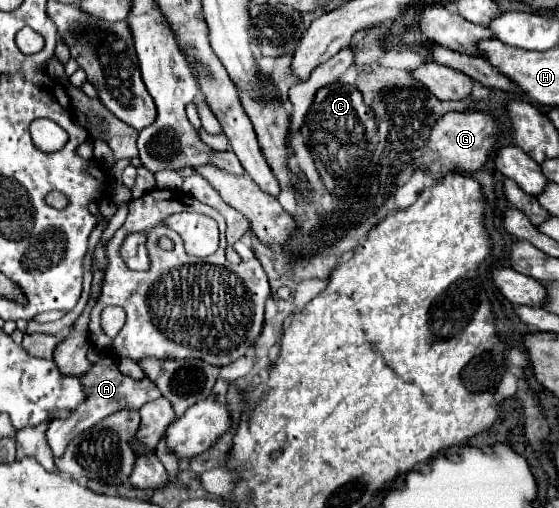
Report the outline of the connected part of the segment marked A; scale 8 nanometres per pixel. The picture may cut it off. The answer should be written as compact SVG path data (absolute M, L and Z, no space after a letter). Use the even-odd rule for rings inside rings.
M110 357L100 359L84 375L80 375L80 383L86 389L86 399L74 409L74 413L70 417L66 417L66 419L54 419L50 423L50 427L48 427L46 439L48 439L48 445L50 445L52 453L54 453L54 457L60 457L64 453L64 449L72 441L72 437L76 437L78 433L90 429L92 425L96 425L104 417L108 417L108 415L112 415L116 411L122 411L122 409L134 409L134 411L138 411L138 407L142 407L144 403L154 401L154 399L158 399L162 395L158 391L158 387L154 387L154 383L148 377L144 377L144 379L132 379L128 375L122 375Z

